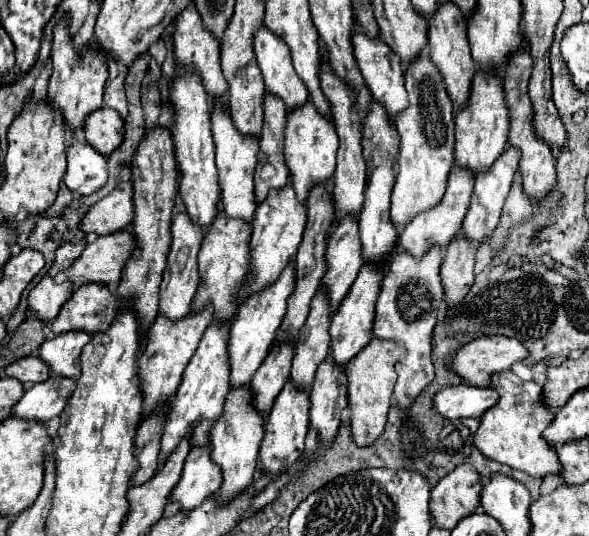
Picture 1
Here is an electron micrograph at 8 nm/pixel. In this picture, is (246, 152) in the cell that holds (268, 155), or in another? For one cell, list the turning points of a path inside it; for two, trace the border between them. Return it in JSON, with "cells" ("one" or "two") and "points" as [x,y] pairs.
{"cells":"two","points":[[257,205],[255,198],[254,175],[255,168],[257,165],[259,140]]}

